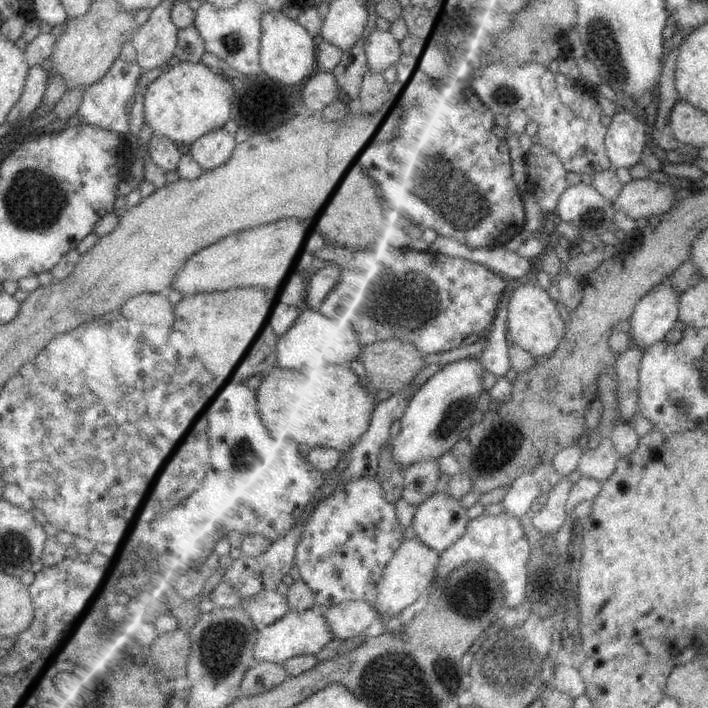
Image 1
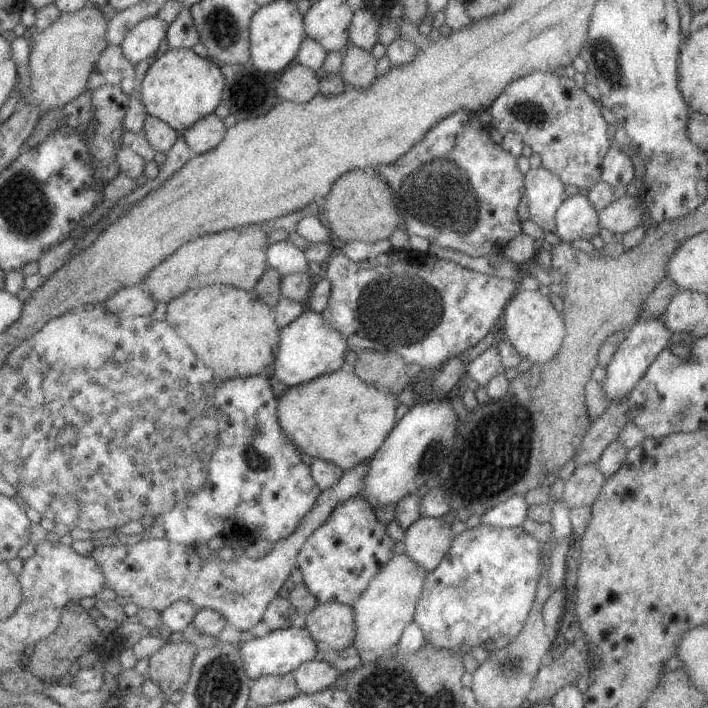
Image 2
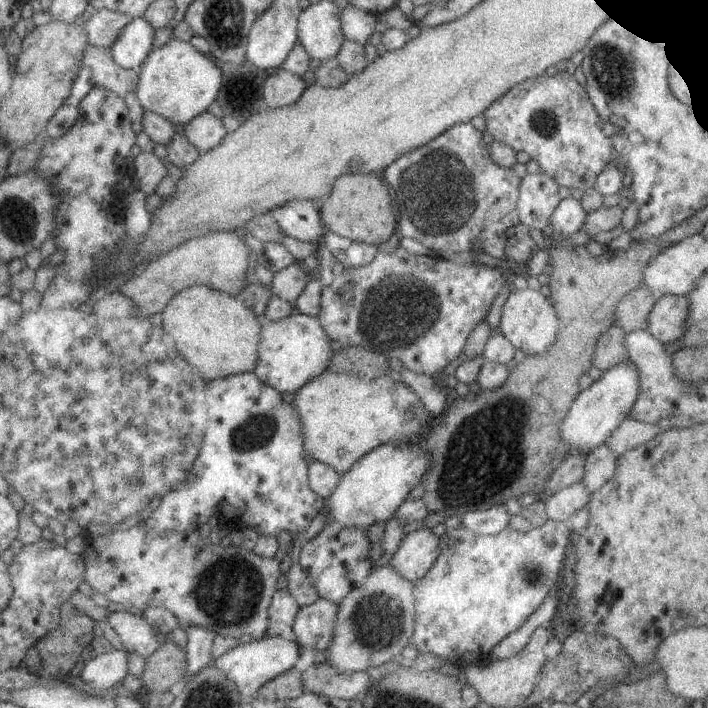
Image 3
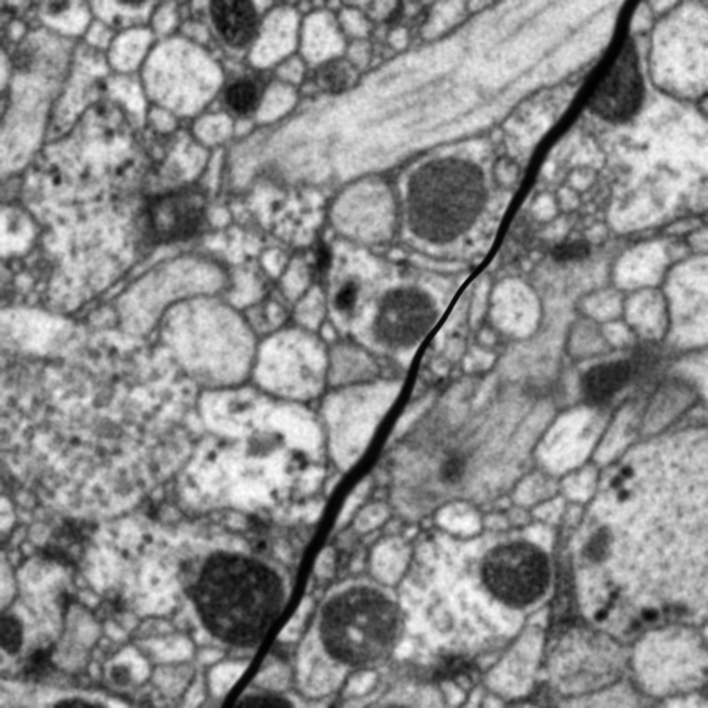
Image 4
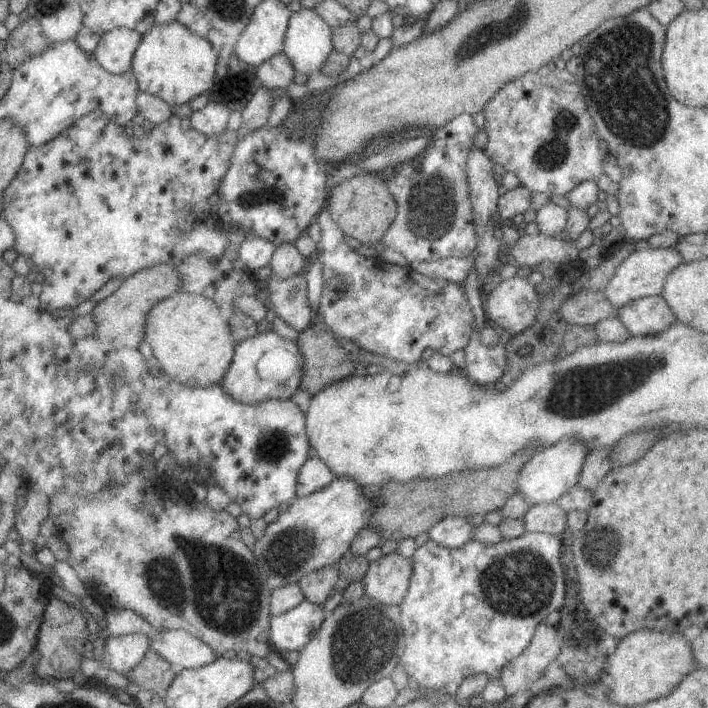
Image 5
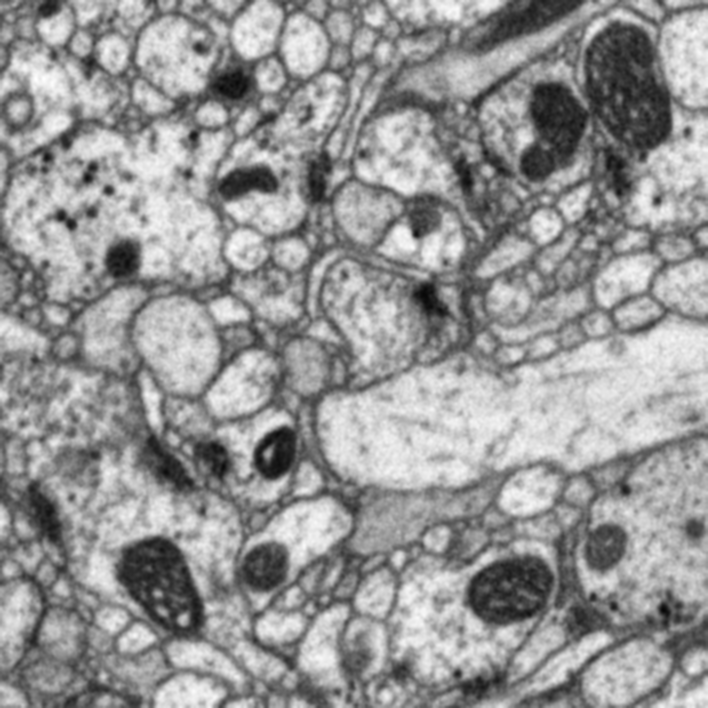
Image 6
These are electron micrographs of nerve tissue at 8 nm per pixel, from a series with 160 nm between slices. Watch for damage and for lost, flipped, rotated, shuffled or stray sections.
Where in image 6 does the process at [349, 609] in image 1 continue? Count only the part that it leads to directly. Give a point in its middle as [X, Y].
[274, 629]

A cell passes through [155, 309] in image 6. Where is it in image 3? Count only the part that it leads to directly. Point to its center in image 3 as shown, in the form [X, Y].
[218, 332]

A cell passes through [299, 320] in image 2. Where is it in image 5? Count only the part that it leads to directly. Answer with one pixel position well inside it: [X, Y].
[267, 367]

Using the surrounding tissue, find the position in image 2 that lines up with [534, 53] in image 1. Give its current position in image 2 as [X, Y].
[541, 64]

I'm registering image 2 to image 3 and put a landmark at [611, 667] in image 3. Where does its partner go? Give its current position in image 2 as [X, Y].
[611, 667]

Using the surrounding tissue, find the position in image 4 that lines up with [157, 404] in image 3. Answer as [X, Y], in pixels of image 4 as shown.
[166, 409]

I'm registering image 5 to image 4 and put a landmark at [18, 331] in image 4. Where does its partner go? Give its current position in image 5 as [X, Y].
[15, 329]

